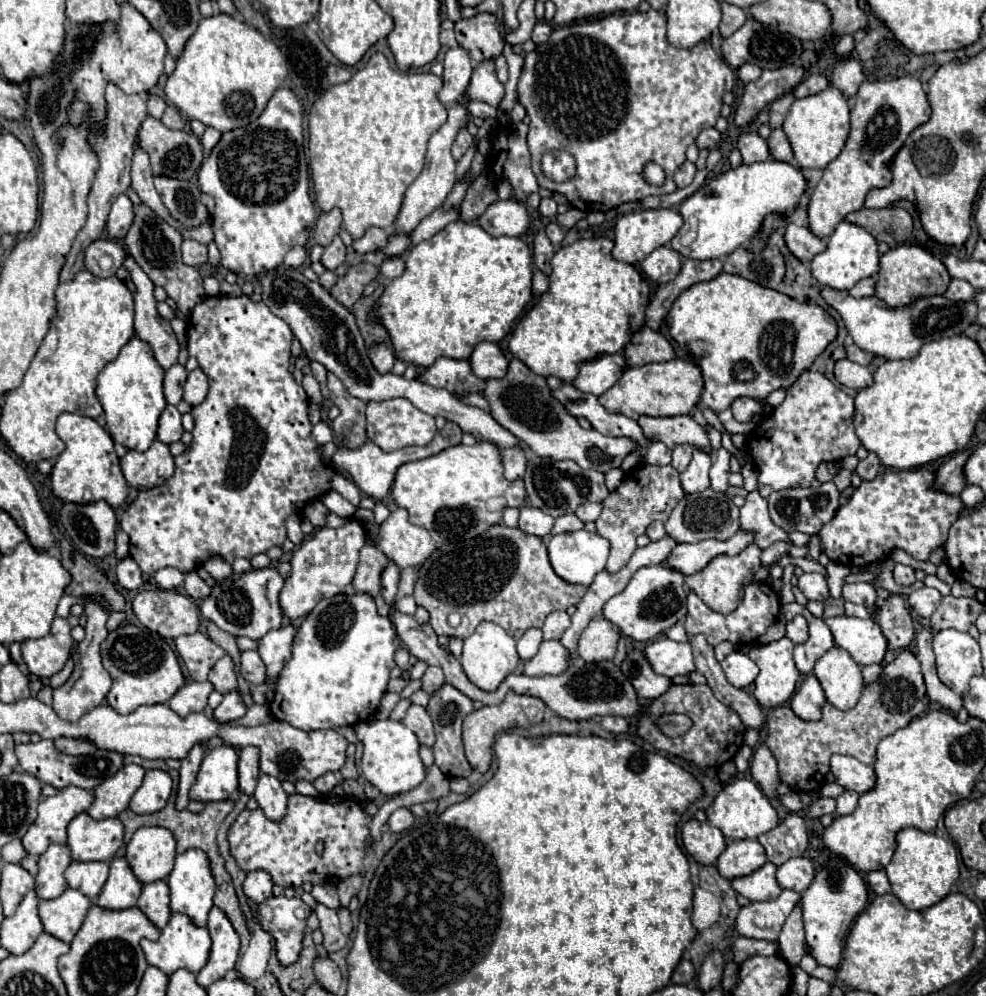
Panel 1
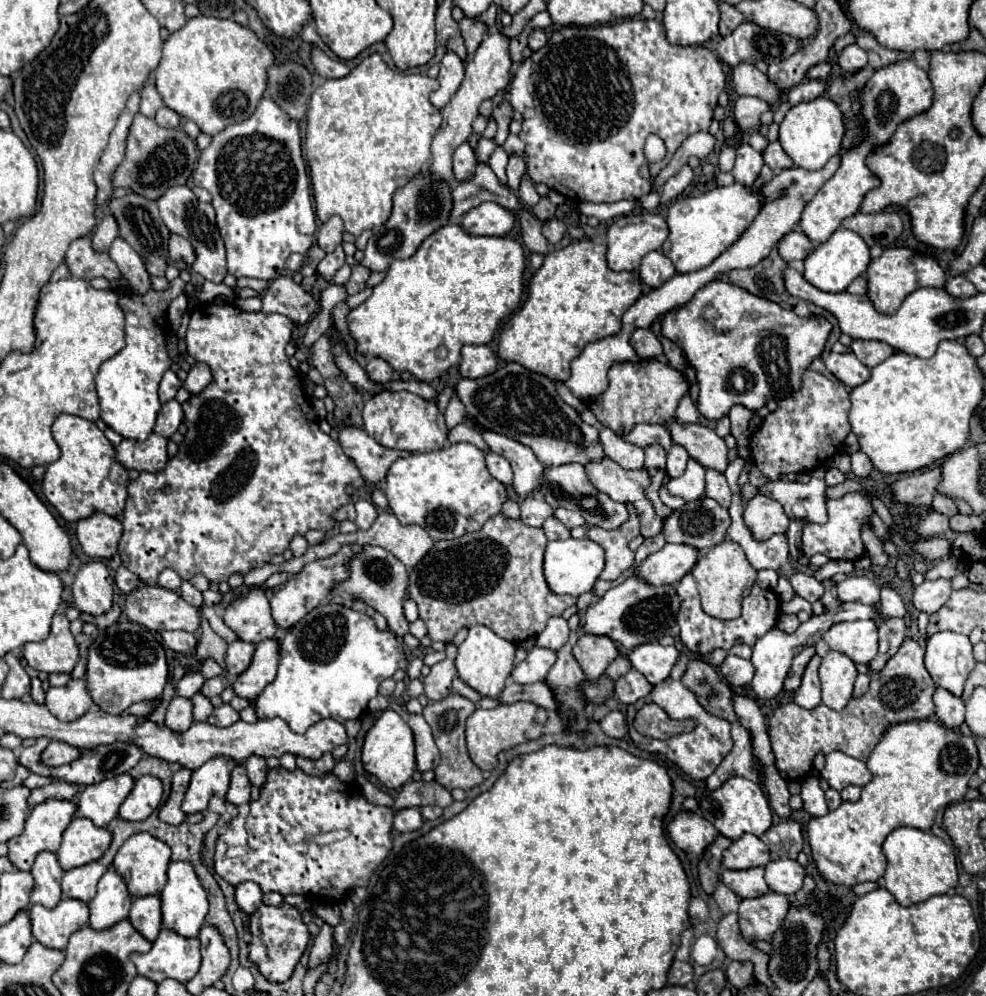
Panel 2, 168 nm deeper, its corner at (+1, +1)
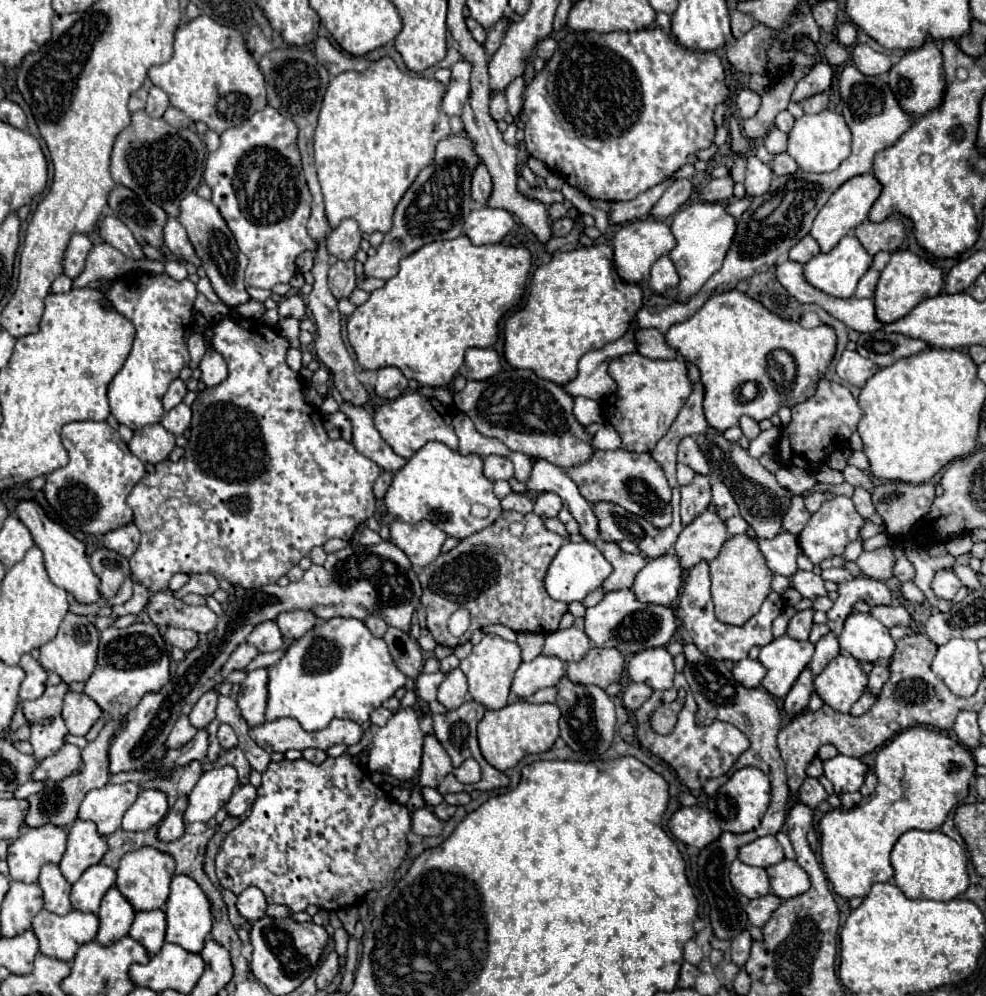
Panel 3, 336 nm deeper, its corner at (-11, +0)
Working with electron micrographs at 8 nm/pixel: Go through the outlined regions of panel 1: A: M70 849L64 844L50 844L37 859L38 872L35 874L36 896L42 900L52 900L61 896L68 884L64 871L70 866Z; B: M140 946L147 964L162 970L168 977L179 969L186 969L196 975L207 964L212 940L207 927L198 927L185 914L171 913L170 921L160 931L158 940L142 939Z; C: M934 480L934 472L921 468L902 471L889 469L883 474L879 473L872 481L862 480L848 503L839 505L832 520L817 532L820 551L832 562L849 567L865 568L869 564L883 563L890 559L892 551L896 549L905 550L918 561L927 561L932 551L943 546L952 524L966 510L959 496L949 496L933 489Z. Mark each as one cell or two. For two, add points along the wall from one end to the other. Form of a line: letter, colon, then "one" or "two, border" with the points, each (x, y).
A: one
B: one
C: one

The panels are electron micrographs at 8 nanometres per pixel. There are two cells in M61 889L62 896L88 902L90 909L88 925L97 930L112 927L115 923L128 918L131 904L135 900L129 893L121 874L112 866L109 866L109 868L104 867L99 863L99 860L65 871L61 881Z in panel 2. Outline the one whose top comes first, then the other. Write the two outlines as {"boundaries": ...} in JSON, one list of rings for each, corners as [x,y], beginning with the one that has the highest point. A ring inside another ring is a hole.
{"boundaries":[[[[98,861],[65,871],[61,881],[62,896],[91,901],[97,893],[99,879],[105,875],[107,868]]],[[[109,866],[97,884],[95,898],[88,901],[90,920],[88,925],[102,930],[128,918],[131,904],[135,900],[129,893],[121,874]]]]}

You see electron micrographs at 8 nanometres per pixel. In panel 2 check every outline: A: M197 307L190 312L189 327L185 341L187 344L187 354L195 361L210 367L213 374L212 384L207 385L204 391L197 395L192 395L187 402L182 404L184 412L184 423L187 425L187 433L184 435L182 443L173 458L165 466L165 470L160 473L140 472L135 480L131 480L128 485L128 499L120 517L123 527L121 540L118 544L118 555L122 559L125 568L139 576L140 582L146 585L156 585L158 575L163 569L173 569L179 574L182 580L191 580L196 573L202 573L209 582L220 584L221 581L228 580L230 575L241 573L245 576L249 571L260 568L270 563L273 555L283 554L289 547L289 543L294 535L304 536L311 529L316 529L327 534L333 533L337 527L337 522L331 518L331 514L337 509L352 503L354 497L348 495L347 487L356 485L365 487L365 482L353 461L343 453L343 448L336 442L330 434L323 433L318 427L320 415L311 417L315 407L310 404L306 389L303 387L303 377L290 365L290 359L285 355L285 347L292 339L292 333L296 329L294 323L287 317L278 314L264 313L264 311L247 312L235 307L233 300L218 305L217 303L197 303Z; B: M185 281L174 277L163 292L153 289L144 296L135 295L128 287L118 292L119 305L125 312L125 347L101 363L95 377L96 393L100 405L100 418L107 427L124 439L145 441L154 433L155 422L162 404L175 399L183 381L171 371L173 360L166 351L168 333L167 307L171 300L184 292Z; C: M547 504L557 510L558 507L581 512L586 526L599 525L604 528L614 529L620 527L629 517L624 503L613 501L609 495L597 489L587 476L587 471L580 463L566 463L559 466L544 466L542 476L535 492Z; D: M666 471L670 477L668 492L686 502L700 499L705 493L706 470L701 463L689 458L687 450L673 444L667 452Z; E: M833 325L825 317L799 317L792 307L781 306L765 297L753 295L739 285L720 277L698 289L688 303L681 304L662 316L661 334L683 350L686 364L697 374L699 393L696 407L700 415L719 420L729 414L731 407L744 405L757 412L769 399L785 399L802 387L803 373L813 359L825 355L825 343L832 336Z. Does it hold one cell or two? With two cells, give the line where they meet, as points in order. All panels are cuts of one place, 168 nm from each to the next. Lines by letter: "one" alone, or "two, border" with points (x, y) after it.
A: one
B: two, border (169, 368), (162, 375), (158, 385), (157, 394), (161, 404)
C: one
D: two, border (690, 458), (686, 462), (681, 474), (670, 478)
E: one

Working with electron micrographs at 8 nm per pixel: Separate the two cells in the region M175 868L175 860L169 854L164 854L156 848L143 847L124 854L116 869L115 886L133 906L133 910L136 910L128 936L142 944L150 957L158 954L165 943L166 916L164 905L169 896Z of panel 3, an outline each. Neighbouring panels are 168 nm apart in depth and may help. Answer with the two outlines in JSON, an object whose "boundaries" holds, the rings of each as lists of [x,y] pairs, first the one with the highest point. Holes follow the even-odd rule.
{"boundaries":[[[[143,847],[121,857],[116,869],[115,886],[136,912],[164,909],[175,872],[175,860],[156,848]]],[[[164,909],[136,912],[128,936],[142,944],[150,957],[158,954],[165,943],[166,916]]]]}

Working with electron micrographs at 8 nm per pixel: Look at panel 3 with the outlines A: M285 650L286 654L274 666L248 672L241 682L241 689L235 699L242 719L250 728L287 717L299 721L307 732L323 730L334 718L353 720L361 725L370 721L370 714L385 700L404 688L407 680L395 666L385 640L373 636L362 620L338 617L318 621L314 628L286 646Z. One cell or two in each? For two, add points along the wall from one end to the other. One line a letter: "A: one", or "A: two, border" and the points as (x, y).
A: two, border (266, 668), (267, 681), (265, 684), (266, 699), (264, 711), (264, 718), (266, 720)

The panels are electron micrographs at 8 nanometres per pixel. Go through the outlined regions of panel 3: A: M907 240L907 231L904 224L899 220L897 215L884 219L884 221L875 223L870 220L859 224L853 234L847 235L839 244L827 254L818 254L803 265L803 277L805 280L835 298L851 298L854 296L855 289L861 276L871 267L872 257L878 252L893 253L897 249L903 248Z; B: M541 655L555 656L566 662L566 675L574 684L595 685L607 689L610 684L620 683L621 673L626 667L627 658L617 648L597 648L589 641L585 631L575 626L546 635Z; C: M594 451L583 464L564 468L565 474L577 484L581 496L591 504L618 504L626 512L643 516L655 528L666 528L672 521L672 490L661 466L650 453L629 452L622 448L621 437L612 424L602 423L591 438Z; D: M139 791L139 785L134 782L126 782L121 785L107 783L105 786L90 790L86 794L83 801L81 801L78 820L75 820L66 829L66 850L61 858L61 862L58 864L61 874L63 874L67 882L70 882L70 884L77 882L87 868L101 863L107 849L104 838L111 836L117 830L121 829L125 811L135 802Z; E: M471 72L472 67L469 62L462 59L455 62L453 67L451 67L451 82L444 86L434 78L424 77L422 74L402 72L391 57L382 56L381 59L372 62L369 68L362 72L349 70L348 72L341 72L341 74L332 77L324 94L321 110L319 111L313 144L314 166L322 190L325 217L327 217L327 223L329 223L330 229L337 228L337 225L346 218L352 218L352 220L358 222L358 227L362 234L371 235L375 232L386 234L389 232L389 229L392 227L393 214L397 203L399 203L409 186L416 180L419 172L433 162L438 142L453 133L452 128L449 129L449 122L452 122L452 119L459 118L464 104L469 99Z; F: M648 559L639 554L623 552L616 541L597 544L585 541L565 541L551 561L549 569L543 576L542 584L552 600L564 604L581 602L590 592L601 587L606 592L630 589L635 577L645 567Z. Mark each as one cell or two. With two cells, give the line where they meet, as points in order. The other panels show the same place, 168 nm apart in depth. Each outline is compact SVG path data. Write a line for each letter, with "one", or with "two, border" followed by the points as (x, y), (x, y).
A: two, border (852, 234), (861, 245), (872, 256)
B: two, border (593, 646), (581, 659), (567, 664)
C: two, border (621, 448), (607, 449), (594, 449)
D: two, border (78, 819), (90, 820), (103, 839)
E: two, border (446, 86), (439, 108), (451, 119)
F: two, border (600, 547), (602, 555), (612, 568), (601, 586)

